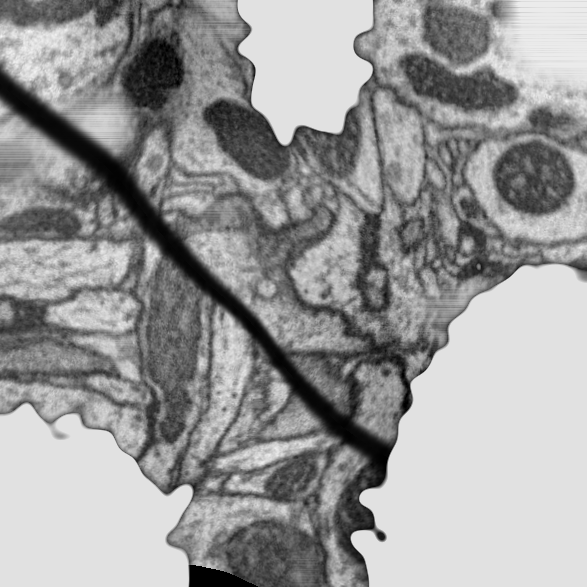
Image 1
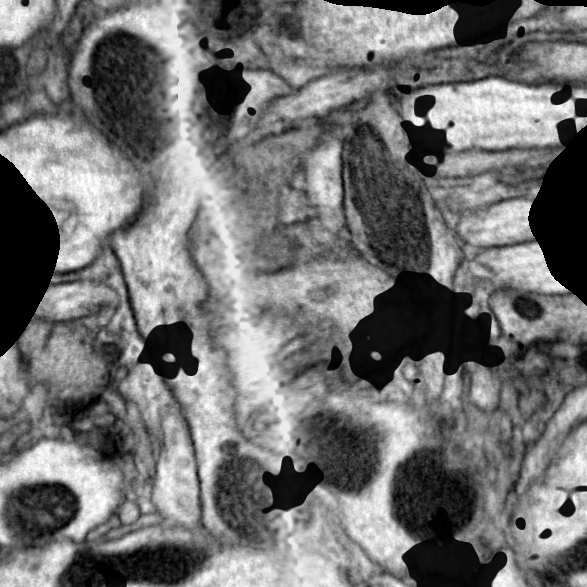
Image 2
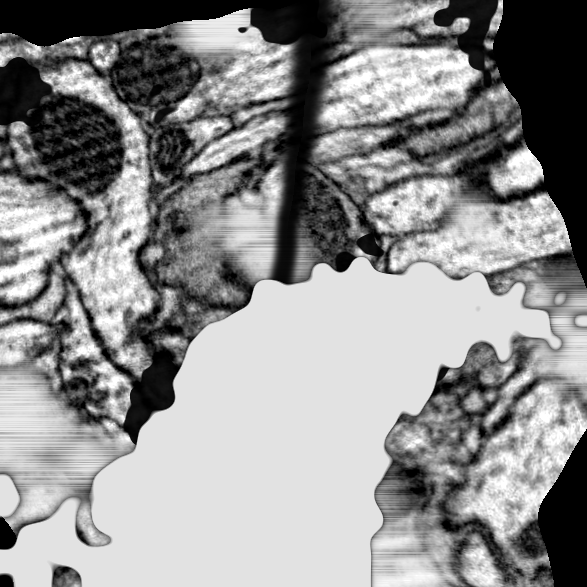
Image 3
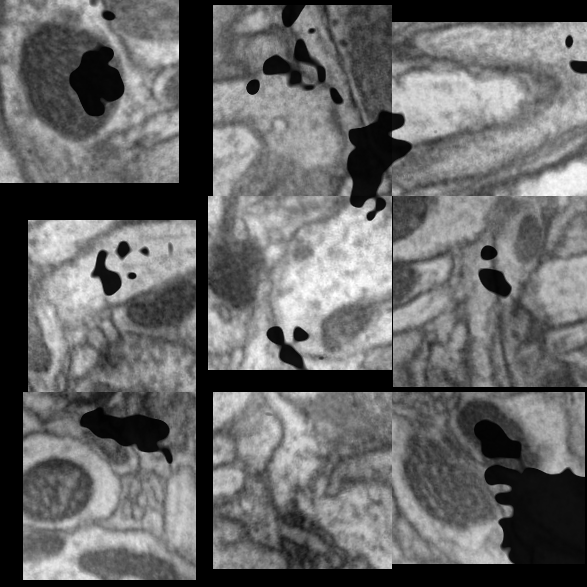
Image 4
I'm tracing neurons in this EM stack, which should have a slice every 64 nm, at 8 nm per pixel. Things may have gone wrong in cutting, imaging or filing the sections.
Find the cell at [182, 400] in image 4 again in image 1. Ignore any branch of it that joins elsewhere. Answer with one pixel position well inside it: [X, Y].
[412, 232]

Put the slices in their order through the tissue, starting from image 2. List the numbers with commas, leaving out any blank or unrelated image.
2, 3, 1, 4

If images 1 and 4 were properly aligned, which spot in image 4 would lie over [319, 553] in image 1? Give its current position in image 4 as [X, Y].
[124, 25]

